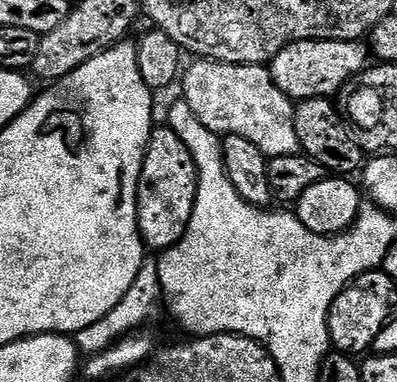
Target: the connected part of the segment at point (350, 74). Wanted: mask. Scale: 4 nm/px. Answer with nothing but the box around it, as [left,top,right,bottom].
[270,40,370,102]

